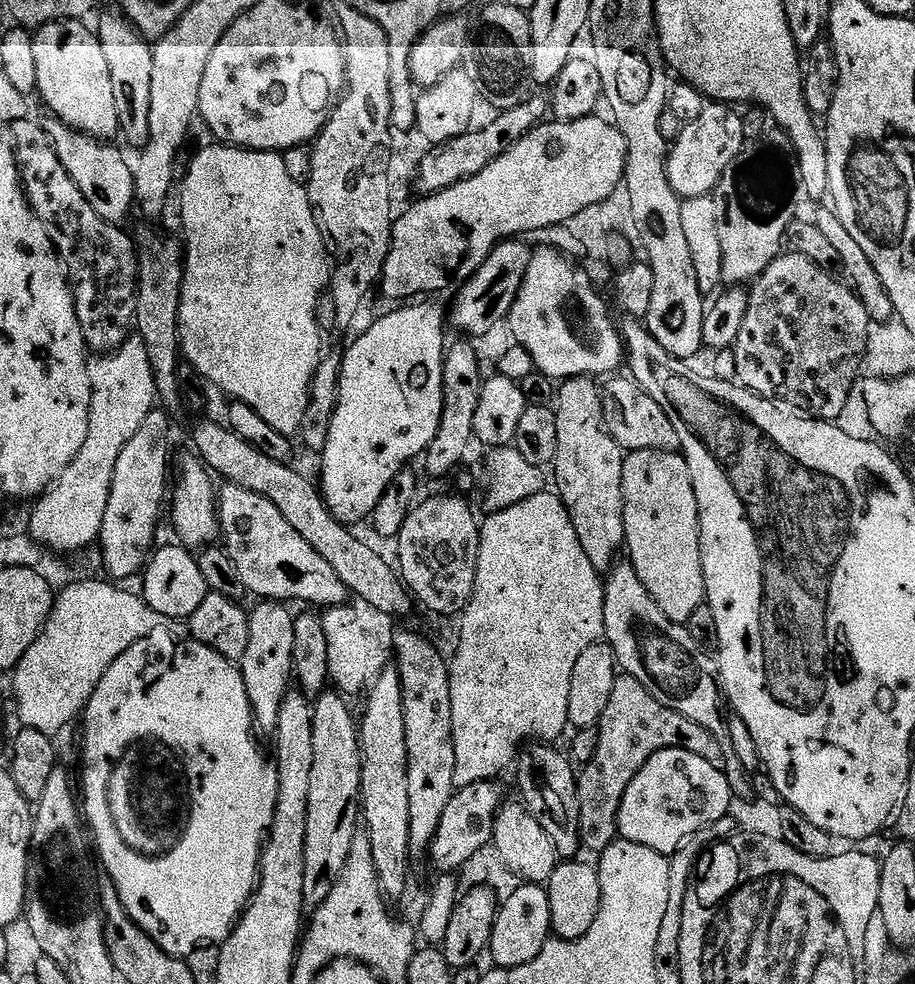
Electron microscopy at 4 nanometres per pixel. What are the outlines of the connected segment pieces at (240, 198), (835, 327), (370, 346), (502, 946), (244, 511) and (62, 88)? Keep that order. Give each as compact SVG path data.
M213 143L213 148L204 148L192 161L188 164L188 173L183 173L182 183L178 188L178 200L180 196L180 224L184 227L184 236L182 235L182 244L186 249L186 299L182 305L180 313L180 347L182 349L182 356L185 361L192 363L192 368L200 376L205 376L210 383L213 384L213 389L219 390L223 395L231 398L233 401L240 401L248 404L256 411L261 418L265 419L270 424L274 431L280 432L287 437L295 437L300 431L304 419L306 418L306 406L308 405L309 388L311 380L315 376L315 372L319 368L322 359L322 351L320 352L320 338L322 338L322 331L319 326L319 320L316 317L318 310L319 298L326 292L330 281L334 275L333 269L330 267L330 252L326 247L326 237L320 231L320 224L316 221L316 212L312 208L312 203L308 197L308 189L305 185L294 182L294 178L290 178L290 173L286 171L286 162L283 155L279 152L254 152L251 148L237 148L235 146L225 146L223 143Z
M788 250L777 256L751 285L746 318L738 330L734 351L736 380L743 387L789 410L818 420L836 422L848 411L853 399L852 387L856 379L857 384L861 379L870 326L874 321L855 288L843 279L835 280L828 272L831 271L827 267L798 252Z
M412 302L407 306L400 306L397 312L392 312L389 316L384 316L381 320L376 320L352 345L348 348L348 353L343 353L343 361L340 370L340 389L337 394L336 409L334 418L330 422L330 438L326 438L326 446L322 453L324 465L320 468L319 487L322 489L324 501L328 503L330 511L338 517L345 525L356 526L359 520L366 521L373 515L379 500L394 481L395 475L407 469L412 463L411 460L423 457L428 451L430 442L438 434L438 426L442 422L443 402L443 366L446 353L446 341L444 342L444 324L446 328L446 312L436 304L424 304L428 302Z
M523 882L515 886L517 888L505 900L503 897L502 903L497 907L494 930L488 943L488 952L493 960L491 963L498 968L526 966L526 962L534 962L534 958L542 954L542 946L546 946L553 935L547 887Z
M225 483L218 492L218 515L220 518L220 536L222 537L223 547L228 553L228 557L238 566L238 575L242 577L242 582L246 582L249 593L253 597L263 598L268 602L289 602L288 600L301 600L304 606L319 606L327 610L335 608L345 603L344 599L349 599L348 587L334 574L334 566L282 518L278 506L262 494L254 494L254 490L242 490L242 486L237 484Z
M59 20L35 29L34 58L38 69L38 86L36 92L44 99L51 115L75 128L105 142L113 139L120 130L118 110L114 106L114 86L110 83L110 66L106 66L106 54L102 54L99 35L87 28L87 23L78 20Z

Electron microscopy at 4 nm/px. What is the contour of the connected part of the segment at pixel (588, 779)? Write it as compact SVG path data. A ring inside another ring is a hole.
M627 674L617 675L597 736L597 750L588 764L583 765L576 785L580 799L580 842L593 854L599 854L616 843L620 831L618 810L626 794L626 786L634 782L634 774L638 774L654 754L667 748L681 748L690 750L690 754L698 754L698 758L706 758L706 762L711 764L724 764L718 738L710 734L699 719L670 710L670 706L658 702L638 679Z

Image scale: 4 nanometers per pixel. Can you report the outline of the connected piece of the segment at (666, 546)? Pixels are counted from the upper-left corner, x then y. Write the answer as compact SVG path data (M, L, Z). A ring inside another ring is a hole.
M647 448L627 453L622 466L622 494L624 495L624 543L626 556L628 552L627 559L634 566L636 577L640 579L642 586L646 586L650 598L654 598L654 602L658 602L659 609L662 610L663 614L666 614L666 617L670 618L670 622L687 625L690 614L694 614L694 610L698 610L698 606L706 603L702 554L700 553L700 515L698 514L698 498L694 498L694 482L690 474L690 466L685 462L680 452L663 452L657 448Z

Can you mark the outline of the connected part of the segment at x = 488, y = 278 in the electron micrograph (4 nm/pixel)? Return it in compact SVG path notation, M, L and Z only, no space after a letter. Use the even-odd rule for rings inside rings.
M509 238L497 244L494 251L480 263L480 269L472 277L464 281L455 293L456 305L450 308L450 324L468 338L482 336L487 332L495 332L500 323L507 321L512 314L512 307L522 290L522 282L526 278L526 270L530 266L533 249L524 245L520 238Z

